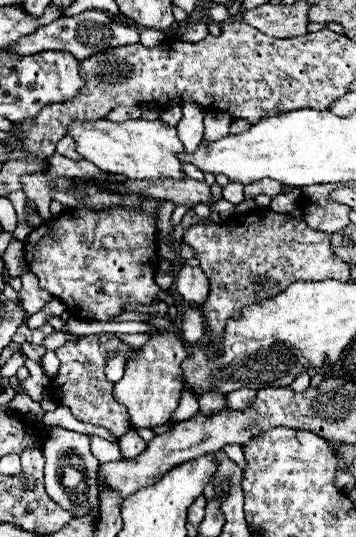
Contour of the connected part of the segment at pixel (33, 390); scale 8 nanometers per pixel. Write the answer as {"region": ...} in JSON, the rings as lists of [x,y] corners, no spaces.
{"region":[[[27,360],[25,366],[29,368],[31,376],[29,376],[21,386],[25,388],[25,392],[29,394],[32,400],[40,403],[45,398],[45,390],[47,390],[47,386],[49,386],[51,380],[43,374],[43,368],[41,368],[39,362],[35,362],[35,360]]]}

